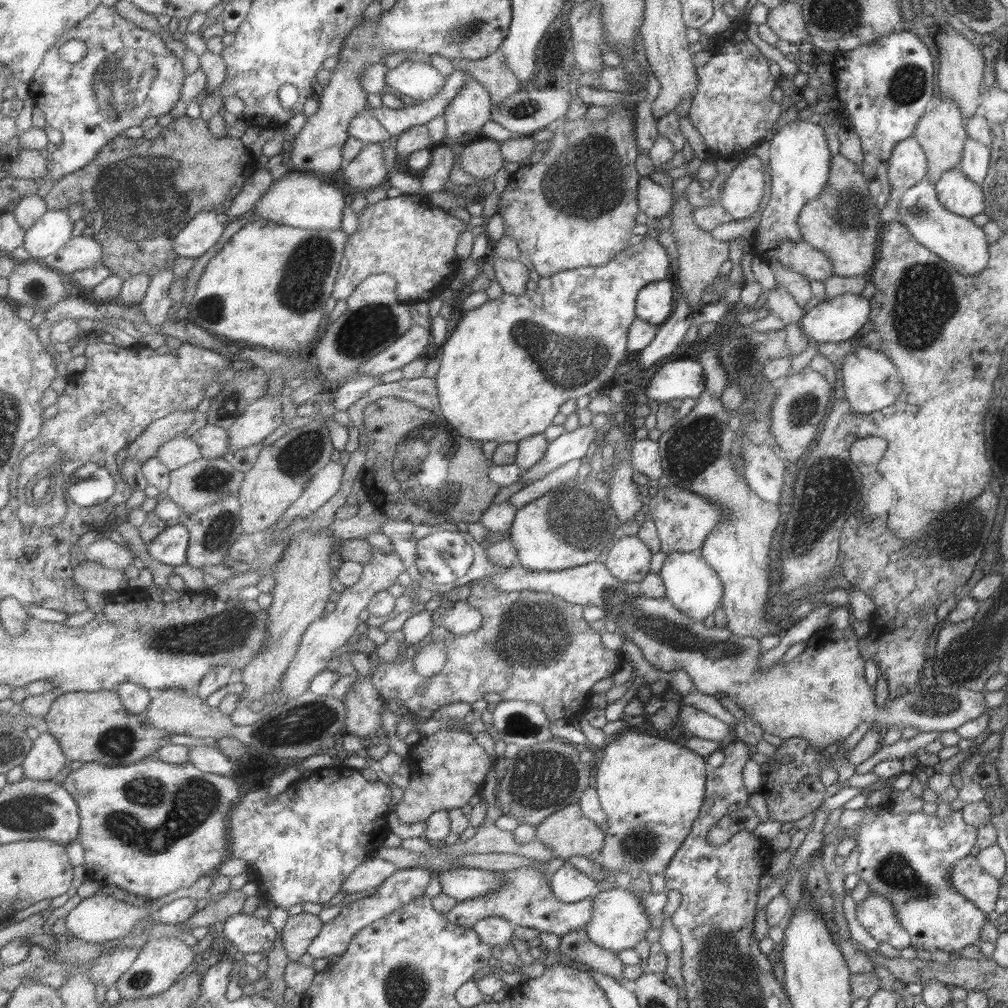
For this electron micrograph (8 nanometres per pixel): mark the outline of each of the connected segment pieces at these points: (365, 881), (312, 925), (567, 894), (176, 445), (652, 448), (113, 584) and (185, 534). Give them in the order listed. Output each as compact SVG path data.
M374 856L348 877L346 886L342 887L342 890L348 893L359 893L378 888L399 869L394 862Z
M302 912L290 917L283 930L284 942L292 961L297 961L308 954L312 943L322 933L325 922L319 915Z
M566 862L552 877L552 886L561 902L580 903L594 896L598 883L574 864Z
M182 433L164 444L158 456L175 471L204 457L204 454L203 448L193 437L187 438L186 433Z
M648 437L634 441L630 461L634 467L634 472L641 472L650 480L658 480L663 476L659 441L651 440Z
M85 560L77 566L75 578L83 590L105 594L121 591L130 586L130 579L124 569L112 569L90 560Z
M179 522L170 525L152 544L149 544L150 552L156 560L182 566L188 563L188 554L191 546L191 530L189 526Z

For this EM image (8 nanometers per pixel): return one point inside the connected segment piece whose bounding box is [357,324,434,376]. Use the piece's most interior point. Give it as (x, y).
(413, 344)

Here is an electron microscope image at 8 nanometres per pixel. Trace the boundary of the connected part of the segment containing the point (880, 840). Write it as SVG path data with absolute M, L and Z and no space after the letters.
M868 807L862 816L862 821L853 825L844 838L855 834L856 848L859 850L859 877L869 884L871 892L882 894L894 906L898 922L904 926L911 936L911 946L916 950L961 952L968 944L976 944L980 939L981 929L988 916L979 910L962 893L953 890L950 885L950 870L956 860L970 855L972 846L978 838L977 828L969 825L964 819L962 811L952 811L948 816L939 818L921 811L894 814L892 810L880 810L875 813Z

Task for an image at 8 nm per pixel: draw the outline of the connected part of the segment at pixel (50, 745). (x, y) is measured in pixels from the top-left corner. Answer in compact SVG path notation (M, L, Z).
M48 730L41 733L29 752L23 768L28 779L52 780L61 776L62 770L70 765L70 760L63 750L63 743Z

